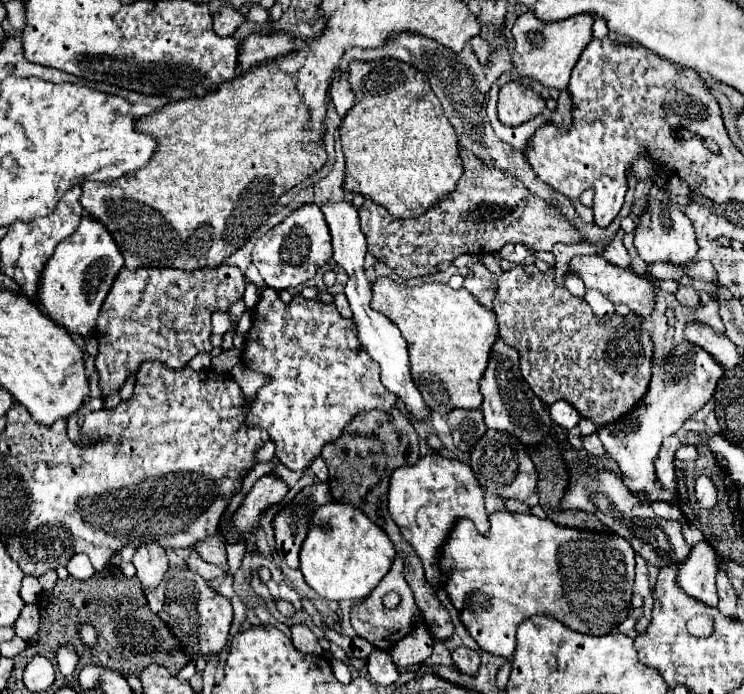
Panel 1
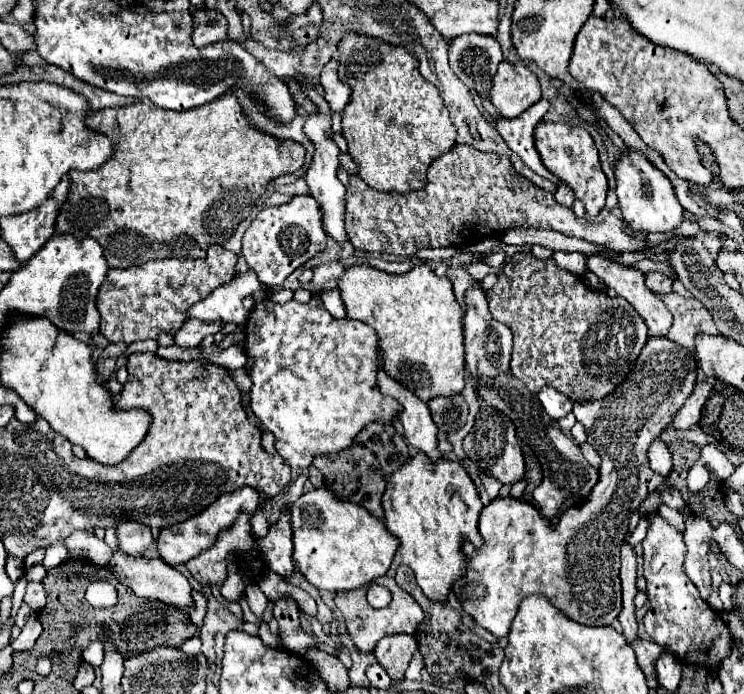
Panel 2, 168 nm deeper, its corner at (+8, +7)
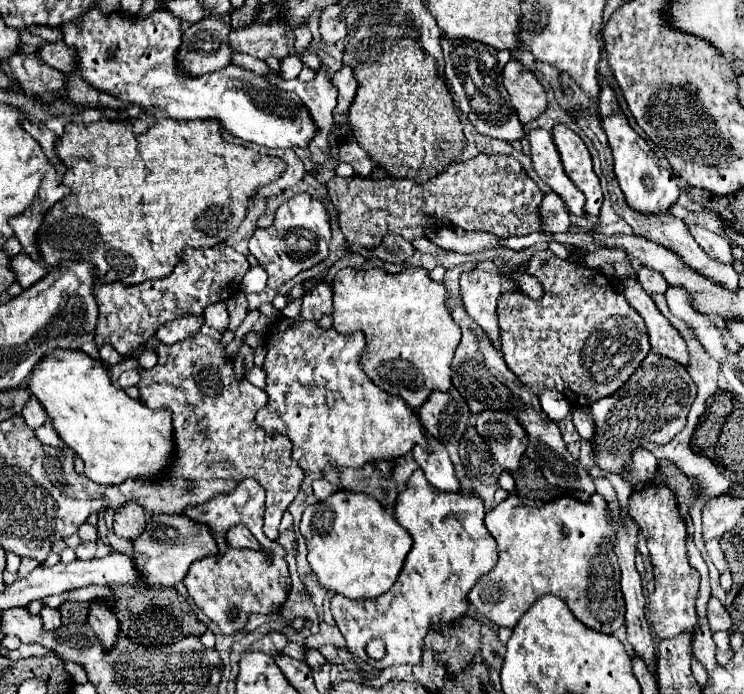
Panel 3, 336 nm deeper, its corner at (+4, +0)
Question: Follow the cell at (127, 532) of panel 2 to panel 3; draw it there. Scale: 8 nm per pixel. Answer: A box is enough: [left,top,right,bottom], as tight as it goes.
[114,504,146,540]

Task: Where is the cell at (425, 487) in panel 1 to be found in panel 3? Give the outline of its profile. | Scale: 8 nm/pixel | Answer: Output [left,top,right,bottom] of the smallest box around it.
[332,468,498,670]

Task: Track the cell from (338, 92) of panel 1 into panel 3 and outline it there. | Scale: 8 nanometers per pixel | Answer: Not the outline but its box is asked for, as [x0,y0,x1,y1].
[332,66,358,116]

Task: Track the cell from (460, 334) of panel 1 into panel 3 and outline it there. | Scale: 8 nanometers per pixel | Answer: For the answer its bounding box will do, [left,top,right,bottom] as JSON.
[332,268,460,410]

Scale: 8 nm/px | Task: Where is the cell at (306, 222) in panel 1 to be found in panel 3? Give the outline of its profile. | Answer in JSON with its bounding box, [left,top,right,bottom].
[248,194,330,288]

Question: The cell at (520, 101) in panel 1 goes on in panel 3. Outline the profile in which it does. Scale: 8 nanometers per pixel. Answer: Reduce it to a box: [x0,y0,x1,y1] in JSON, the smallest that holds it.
[504,60,546,124]

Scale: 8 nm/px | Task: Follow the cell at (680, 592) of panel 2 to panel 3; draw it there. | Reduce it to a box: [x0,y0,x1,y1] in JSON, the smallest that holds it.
[628,482,700,640]

